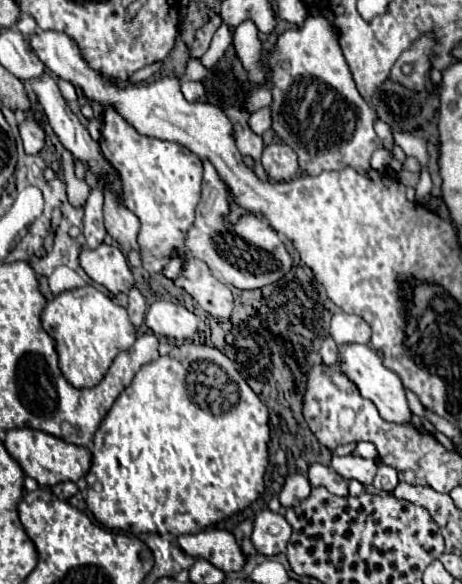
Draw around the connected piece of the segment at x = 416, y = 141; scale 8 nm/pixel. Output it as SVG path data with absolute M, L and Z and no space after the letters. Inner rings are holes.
M393 132L393 136L395 136L395 144L401 146L407 156L417 158L423 166L427 164L427 160L429 160L427 146L425 146L427 142L423 138L413 138L413 134L401 134L401 132Z

